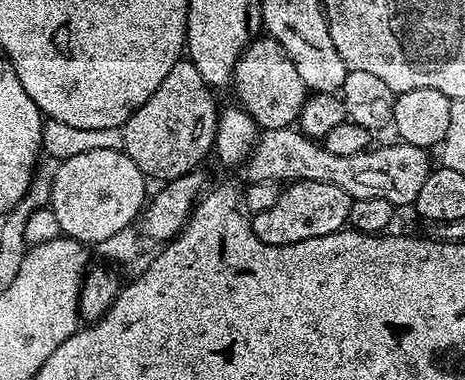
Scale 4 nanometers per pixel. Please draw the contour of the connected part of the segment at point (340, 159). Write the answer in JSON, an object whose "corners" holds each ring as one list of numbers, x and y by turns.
{"corners":[[301,128,264,129,258,134,254,148,244,162,247,182,311,181,332,183,351,199,386,199,395,207,411,206,432,168,431,154,414,144,394,141,380,149,371,147,360,155,332,155,325,144,307,137]]}

